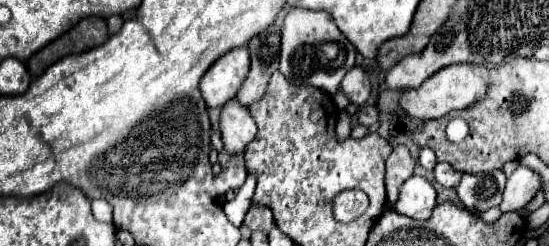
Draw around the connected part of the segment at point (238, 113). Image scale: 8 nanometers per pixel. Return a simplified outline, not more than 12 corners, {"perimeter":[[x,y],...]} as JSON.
{"perimeter":[[232,99],[222,107],[224,151],[244,153],[256,137],[250,111]]}

